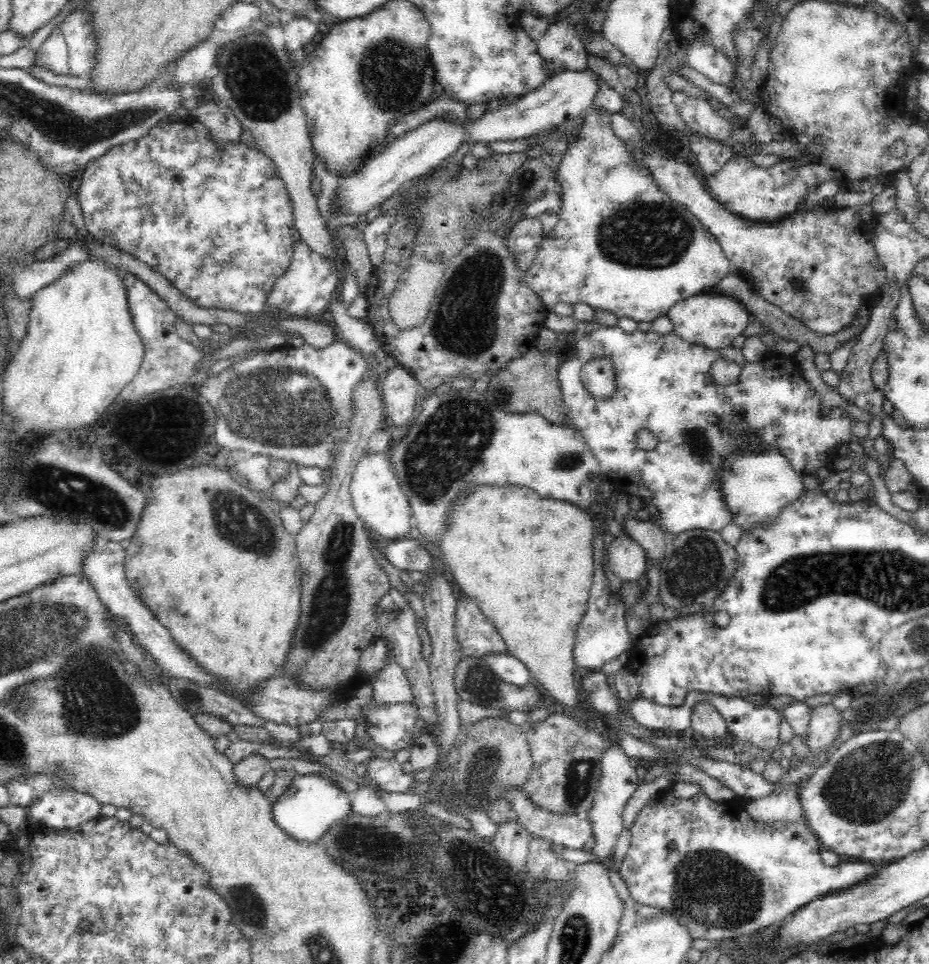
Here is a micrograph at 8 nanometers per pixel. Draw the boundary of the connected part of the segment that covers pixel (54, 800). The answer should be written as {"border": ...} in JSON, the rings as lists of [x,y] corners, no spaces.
{"border":[[[73,790],[51,791],[27,807],[28,820],[51,829],[74,829],[101,816],[101,806],[90,794]]]}

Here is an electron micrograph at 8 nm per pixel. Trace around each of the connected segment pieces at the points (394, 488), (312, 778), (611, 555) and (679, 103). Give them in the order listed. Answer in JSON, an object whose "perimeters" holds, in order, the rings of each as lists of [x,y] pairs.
{"perimeters":[[[[385,450],[377,454],[364,454],[354,467],[349,491],[357,515],[372,532],[378,532],[378,536],[382,536],[382,541],[399,540],[410,532],[412,509],[408,497],[398,484],[394,467],[389,462]]],[[[300,775],[273,803],[274,822],[300,841],[320,841],[326,834],[327,828],[346,814],[347,807],[350,806],[350,796],[352,795],[342,790],[340,786],[335,786],[334,781],[330,781],[328,775]]],[[[620,534],[614,537],[608,547],[606,565],[623,582],[642,578],[646,570],[647,556],[643,548],[630,536]]],[[[672,92],[671,96],[678,113],[693,132],[720,142],[730,136],[734,126],[724,122],[704,98],[690,98],[684,92]]]]}

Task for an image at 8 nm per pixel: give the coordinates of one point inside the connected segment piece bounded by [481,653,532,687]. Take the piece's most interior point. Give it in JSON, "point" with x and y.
{"point":[511,670]}

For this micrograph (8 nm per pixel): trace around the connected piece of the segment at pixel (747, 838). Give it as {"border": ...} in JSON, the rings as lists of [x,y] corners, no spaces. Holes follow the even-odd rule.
{"border":[[[674,783],[658,792],[635,815],[634,824],[629,828],[631,832],[631,843],[622,861],[619,874],[621,874],[621,878],[626,883],[628,890],[630,890],[630,896],[632,898],[636,899],[638,903],[644,903],[646,906],[661,907],[662,910],[672,911],[678,918],[678,921],[686,926],[690,935],[693,936],[693,940],[702,939],[724,942],[724,938],[736,938],[736,936],[746,936],[746,934],[748,936],[754,936],[758,931],[777,928],[792,913],[804,905],[808,905],[809,902],[825,896],[826,893],[842,892],[850,887],[854,888],[858,884],[864,884],[864,882],[868,882],[868,878],[872,880],[878,874],[879,868],[872,863],[844,861],[843,859],[837,866],[824,865],[824,863],[820,862],[820,856],[818,856],[818,840],[816,840],[816,834],[809,829],[806,822],[785,822],[784,819],[776,820],[775,822],[758,821],[748,811],[734,811],[734,806],[729,806],[727,802],[715,802],[703,793],[690,799],[676,798],[674,793],[672,793],[673,786]],[[670,842],[675,846],[674,850],[671,851],[668,849]]]}

